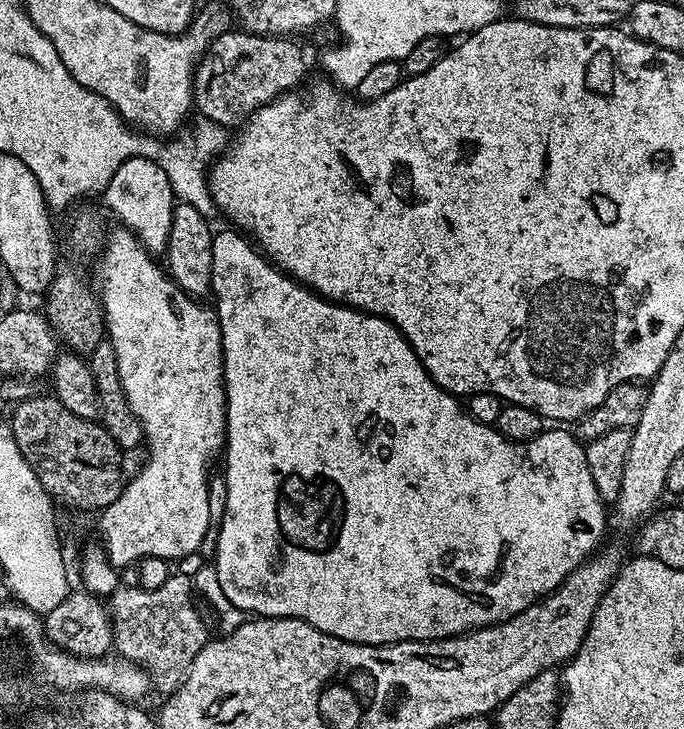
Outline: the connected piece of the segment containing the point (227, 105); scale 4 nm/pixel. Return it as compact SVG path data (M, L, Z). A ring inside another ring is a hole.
M236 31L224 32L209 46L192 78L195 111L203 119L225 126L243 125L262 105L299 89L305 83L304 67L308 64L303 50L292 41L295 39L280 34Z

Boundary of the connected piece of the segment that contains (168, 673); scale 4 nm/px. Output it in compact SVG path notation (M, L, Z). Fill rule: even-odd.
M187 575L172 576L149 592L120 586L110 597L113 649L123 659L143 668L155 691L157 688L163 694L171 694L180 687L188 667L210 639L192 598L193 581Z

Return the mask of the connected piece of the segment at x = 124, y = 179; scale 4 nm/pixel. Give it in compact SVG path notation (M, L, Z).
M132 156L114 172L107 184L102 198L106 200L111 212L150 254L163 253L167 249L170 223L176 199L166 172L156 160L144 156Z

